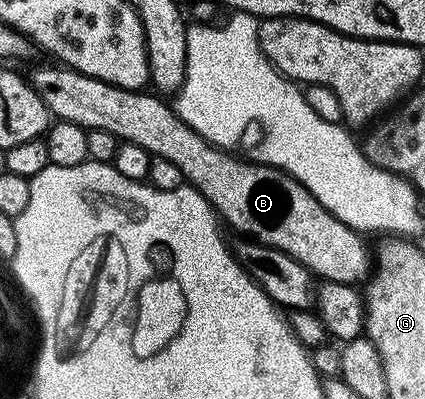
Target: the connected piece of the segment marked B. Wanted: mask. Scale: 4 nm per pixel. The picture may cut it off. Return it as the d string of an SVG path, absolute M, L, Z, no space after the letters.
M63 64L51 65L34 67L32 74L30 73L30 81L34 92L38 92L42 104L46 104L48 113L53 119L78 124L86 131L110 132L120 142L133 142L141 148L146 148L146 152L153 158L172 161L182 171L185 183L199 191L215 207L219 217L227 225L229 222L238 233L244 234L240 236L247 236L259 245L286 252L286 256L298 260L298 264L302 264L317 279L325 282L360 284L360 281L363 283L369 277L374 266L374 258L370 253L370 246L368 250L367 244L363 242L365 239L357 231L342 224L342 220L338 220L326 208L322 208L322 204L318 204L315 196L302 183L294 180L294 176L279 170L276 166L249 162L248 159L219 146L212 146L202 136L198 136L198 132L190 128L190 124L183 122L175 109L169 103L168 106L164 103L167 101L163 97L155 93L152 95L144 90L118 88L114 84L106 84L97 78L79 74L77 70L70 70Z

